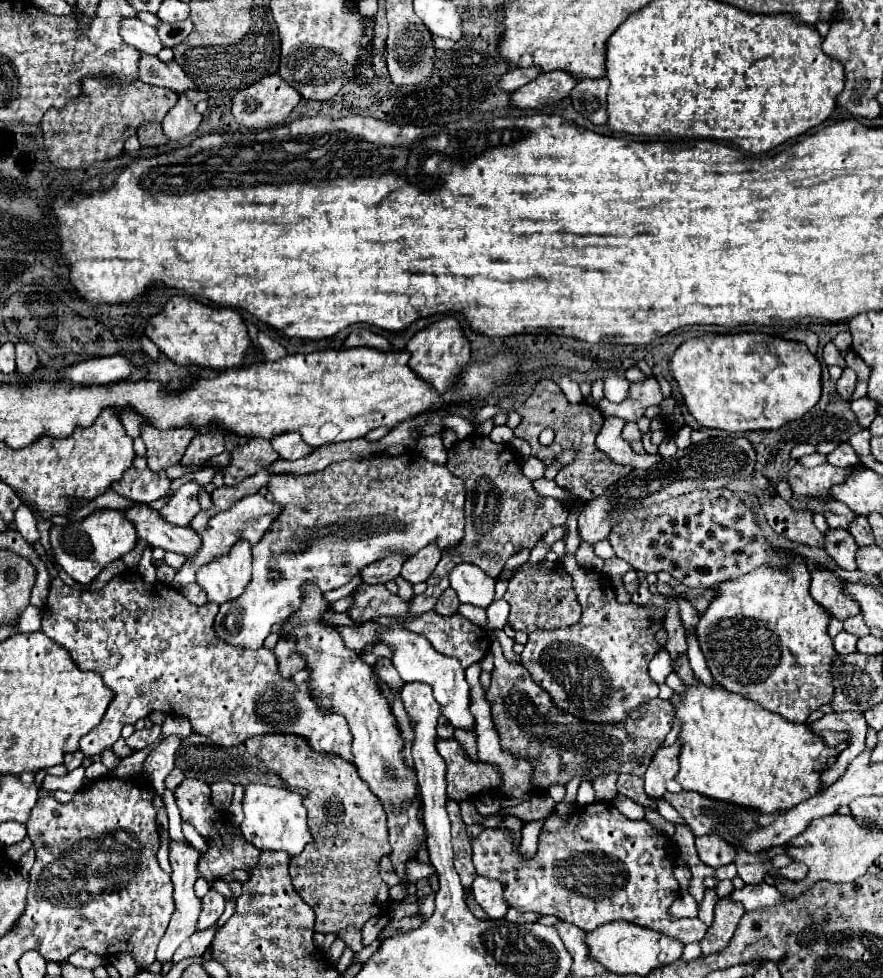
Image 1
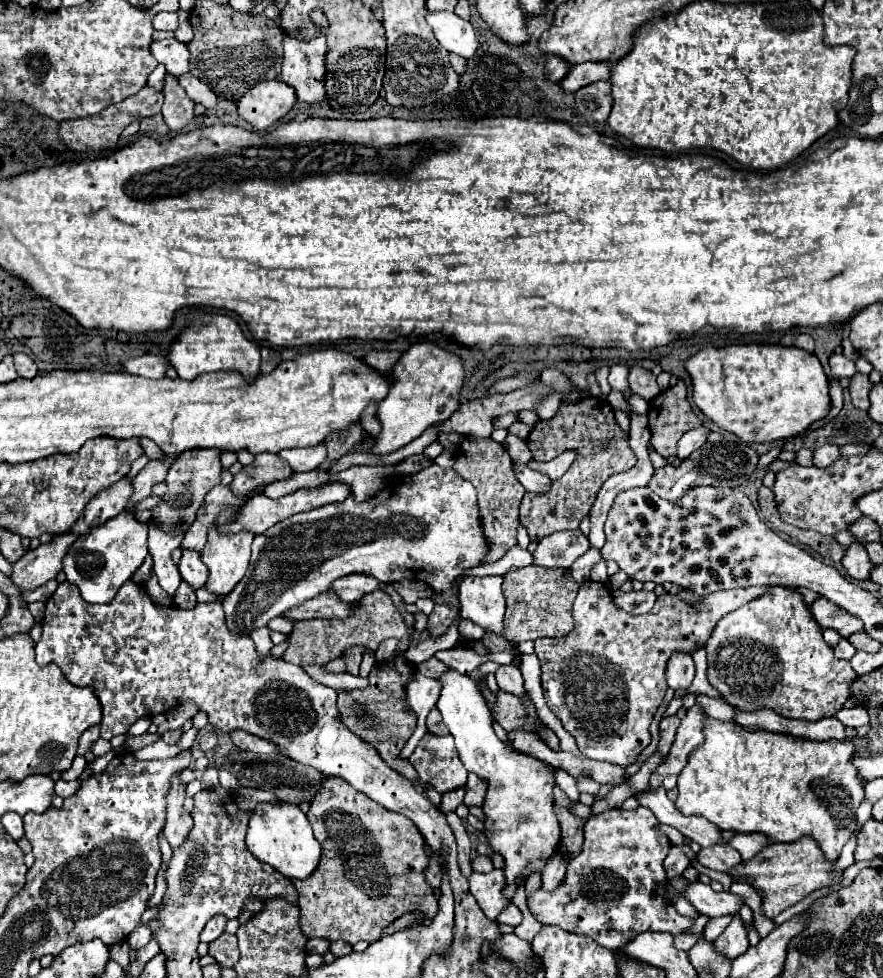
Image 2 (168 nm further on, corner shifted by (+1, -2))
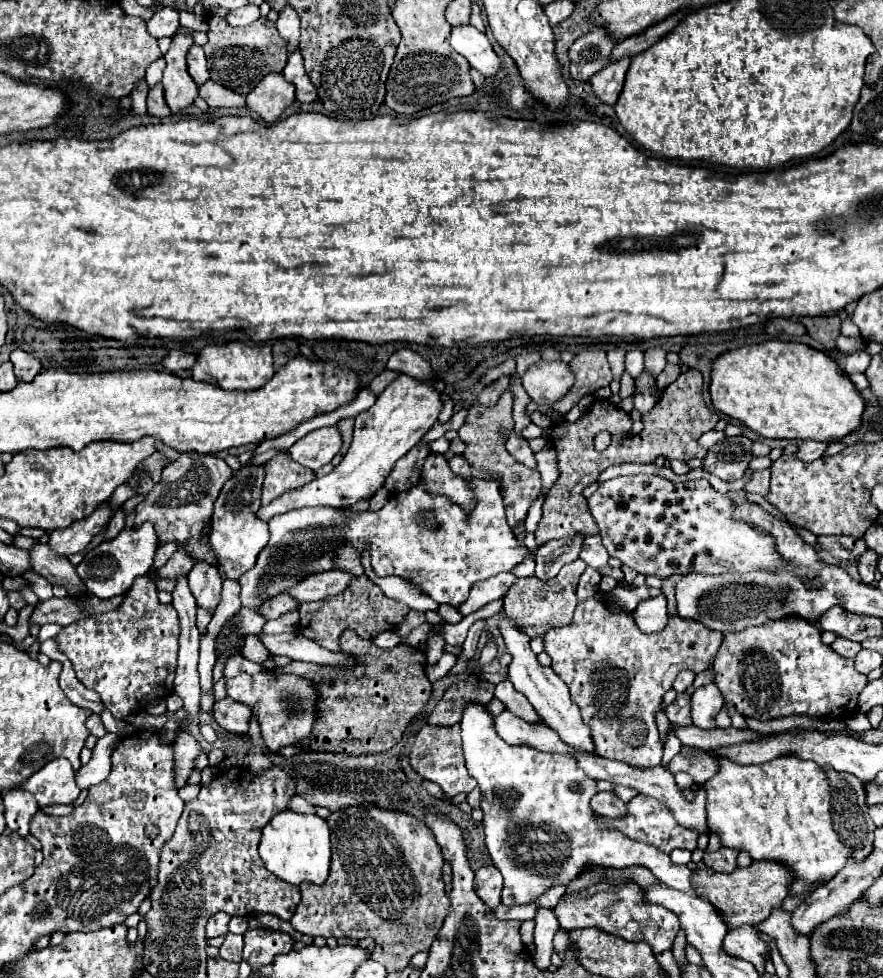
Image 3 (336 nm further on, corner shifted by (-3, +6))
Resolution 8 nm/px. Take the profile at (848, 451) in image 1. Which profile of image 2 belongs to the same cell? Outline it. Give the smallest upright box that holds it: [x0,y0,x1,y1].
[812,444,840,468]

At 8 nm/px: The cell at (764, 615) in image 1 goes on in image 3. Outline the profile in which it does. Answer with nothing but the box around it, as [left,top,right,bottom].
[712,616,866,720]

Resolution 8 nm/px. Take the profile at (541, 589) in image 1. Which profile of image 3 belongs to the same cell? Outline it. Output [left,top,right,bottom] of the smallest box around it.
[504,560,586,636]

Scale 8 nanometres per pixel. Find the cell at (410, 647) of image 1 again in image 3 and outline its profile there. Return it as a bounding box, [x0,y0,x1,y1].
[460,702,698,904]

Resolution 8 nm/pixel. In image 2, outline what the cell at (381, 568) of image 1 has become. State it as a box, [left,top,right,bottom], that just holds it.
[330,574,380,602]

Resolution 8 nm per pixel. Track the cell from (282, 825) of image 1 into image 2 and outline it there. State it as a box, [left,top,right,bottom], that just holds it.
[246,802,322,880]

